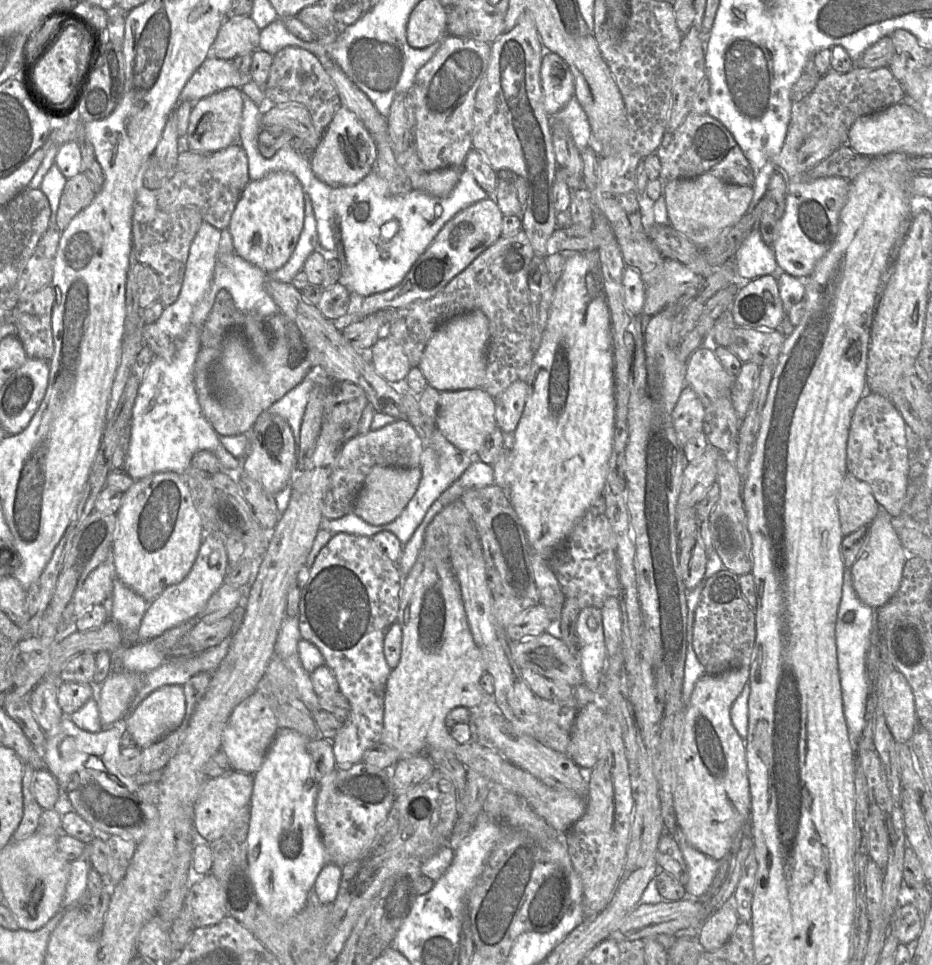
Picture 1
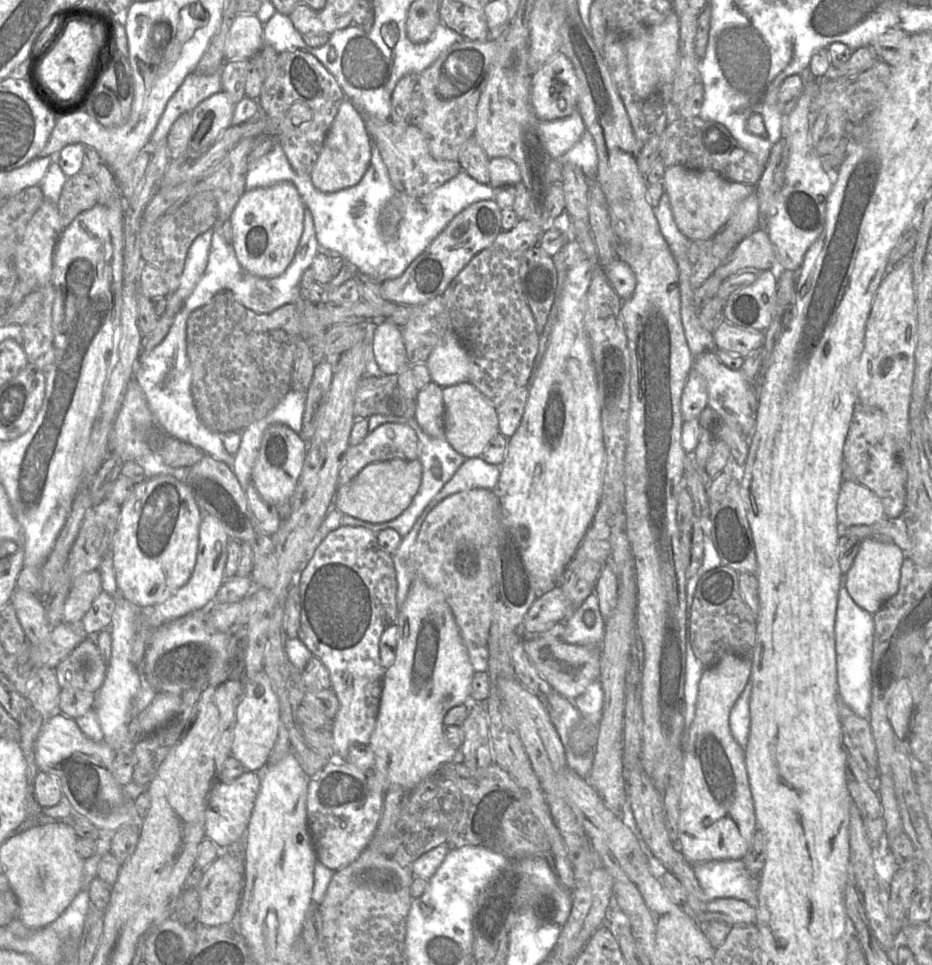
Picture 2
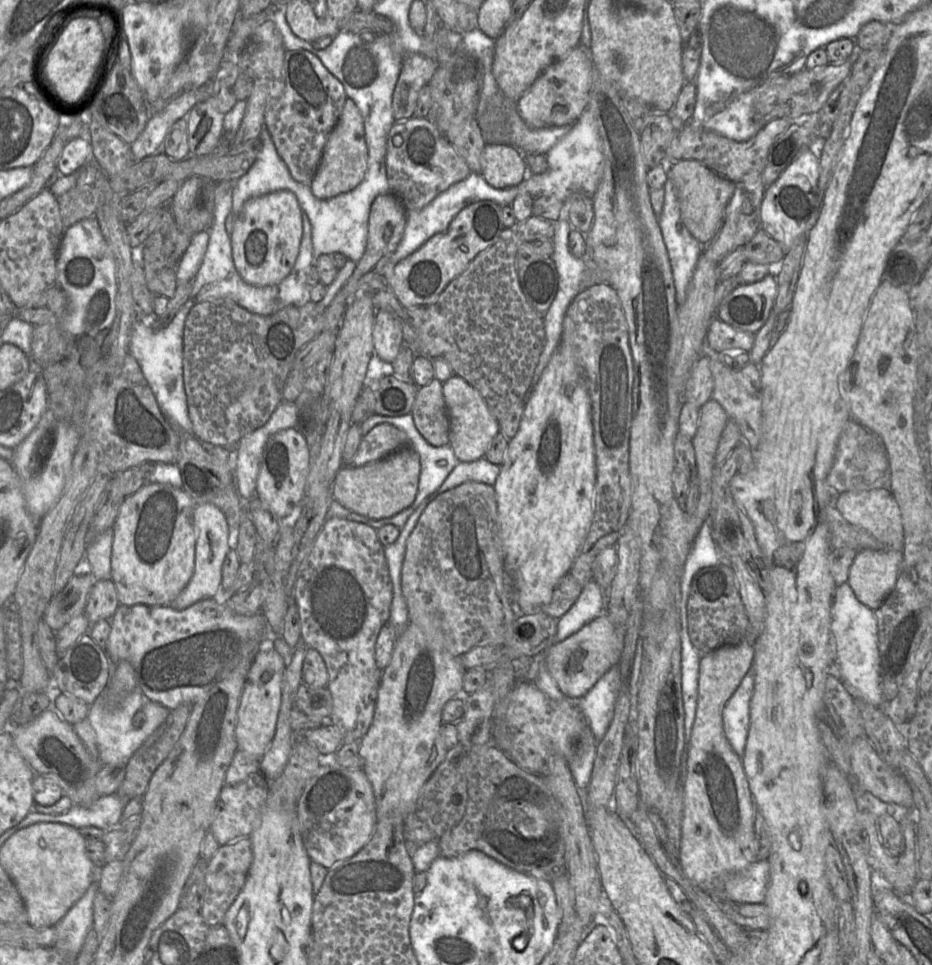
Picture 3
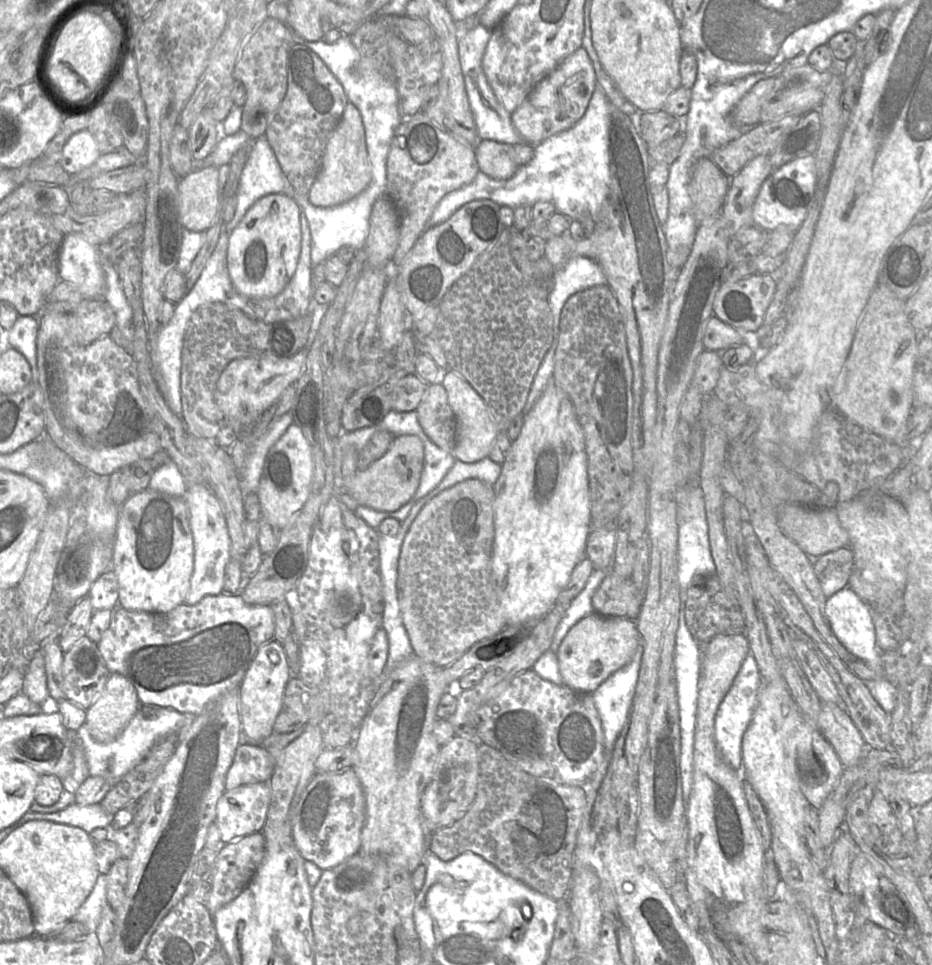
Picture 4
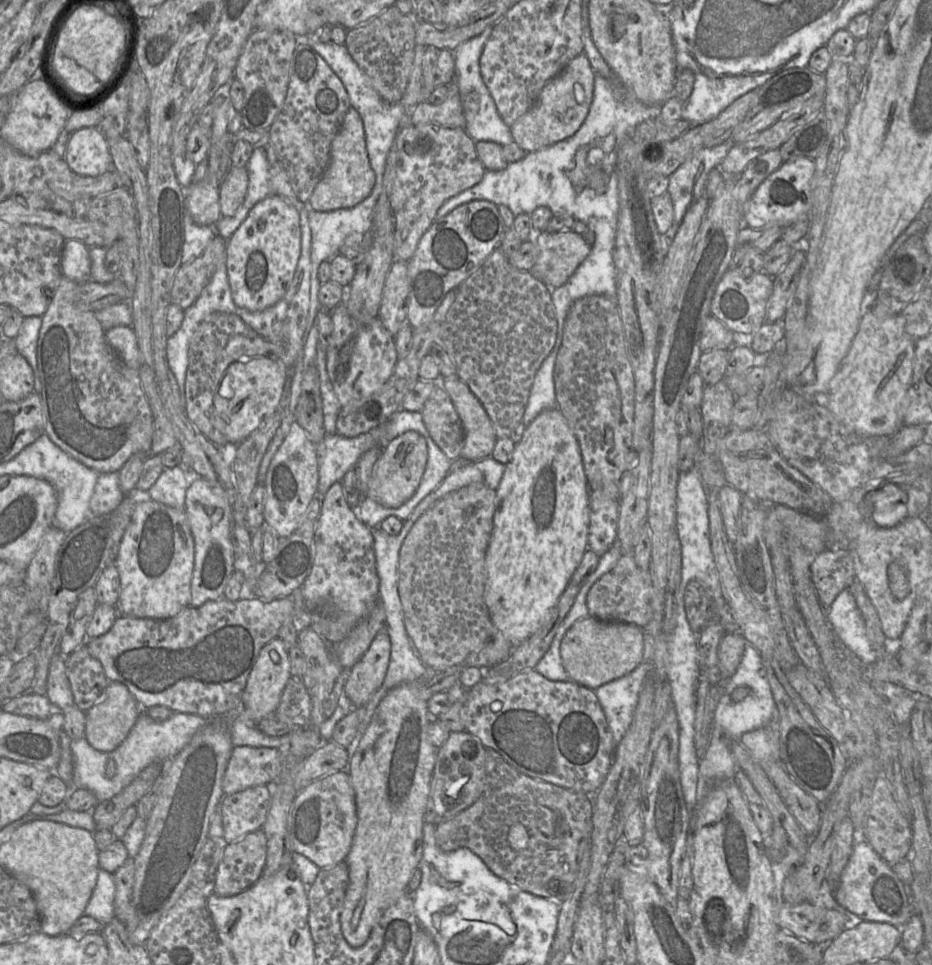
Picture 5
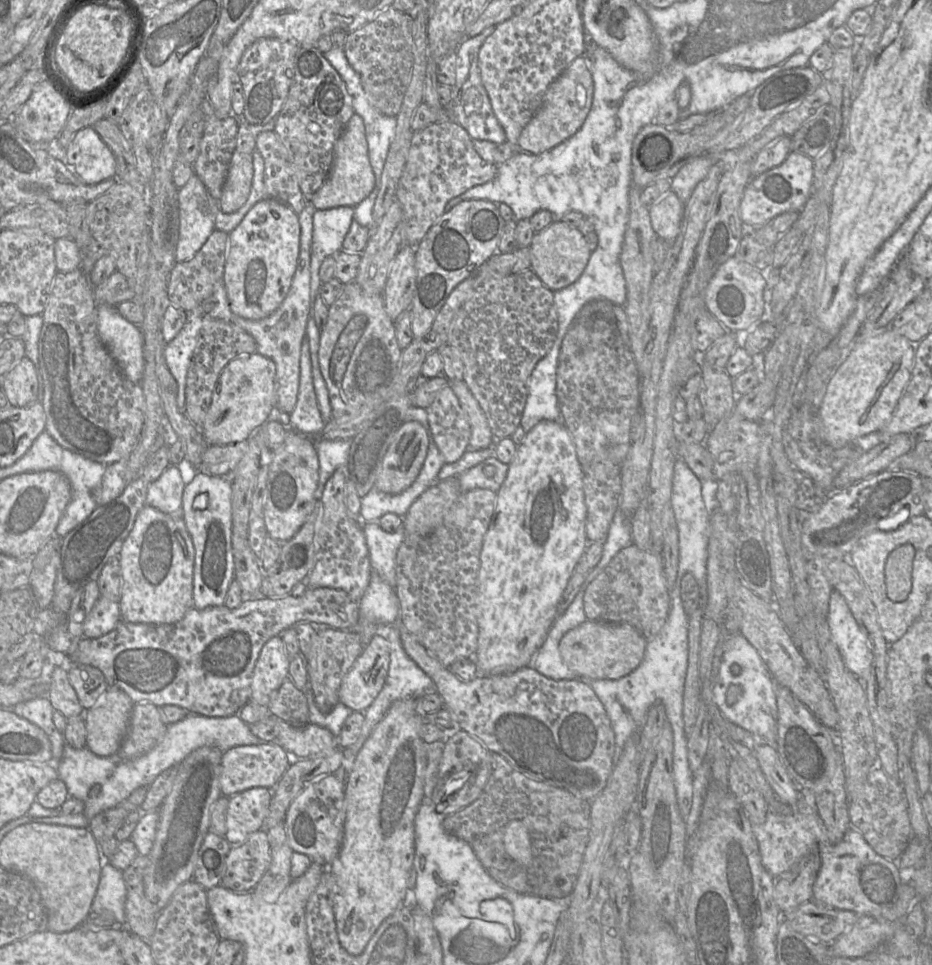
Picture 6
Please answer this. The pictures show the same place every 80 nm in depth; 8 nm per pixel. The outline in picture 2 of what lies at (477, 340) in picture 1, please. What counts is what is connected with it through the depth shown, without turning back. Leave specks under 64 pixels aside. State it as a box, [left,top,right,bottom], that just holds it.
[426,334,470,387]

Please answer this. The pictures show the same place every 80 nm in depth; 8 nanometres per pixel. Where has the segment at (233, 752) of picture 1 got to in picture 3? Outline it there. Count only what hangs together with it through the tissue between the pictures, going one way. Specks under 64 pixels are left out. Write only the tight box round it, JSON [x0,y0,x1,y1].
[237,645,286,758]

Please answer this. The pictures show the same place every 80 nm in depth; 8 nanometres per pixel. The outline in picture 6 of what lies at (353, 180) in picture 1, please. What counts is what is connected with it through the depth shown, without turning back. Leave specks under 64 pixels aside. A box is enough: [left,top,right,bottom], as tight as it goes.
[311,113,375,210]

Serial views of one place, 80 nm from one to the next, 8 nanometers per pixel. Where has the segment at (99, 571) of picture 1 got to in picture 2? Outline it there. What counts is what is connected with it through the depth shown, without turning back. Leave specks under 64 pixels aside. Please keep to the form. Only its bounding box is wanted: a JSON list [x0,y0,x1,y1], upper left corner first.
[61,569,102,623]

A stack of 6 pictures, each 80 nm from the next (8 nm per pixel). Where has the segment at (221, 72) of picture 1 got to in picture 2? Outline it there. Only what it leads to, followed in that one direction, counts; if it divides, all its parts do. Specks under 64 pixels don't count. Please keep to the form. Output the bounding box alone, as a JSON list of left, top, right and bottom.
[142,69,222,154]

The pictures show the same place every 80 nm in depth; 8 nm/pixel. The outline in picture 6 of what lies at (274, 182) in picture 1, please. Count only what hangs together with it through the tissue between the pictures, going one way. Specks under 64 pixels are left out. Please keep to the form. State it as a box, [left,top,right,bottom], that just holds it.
[224,198,300,320]

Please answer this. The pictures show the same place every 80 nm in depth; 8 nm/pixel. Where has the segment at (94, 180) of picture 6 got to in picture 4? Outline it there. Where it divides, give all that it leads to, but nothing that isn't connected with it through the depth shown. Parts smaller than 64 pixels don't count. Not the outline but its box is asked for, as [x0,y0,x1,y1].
[59,129,101,175]

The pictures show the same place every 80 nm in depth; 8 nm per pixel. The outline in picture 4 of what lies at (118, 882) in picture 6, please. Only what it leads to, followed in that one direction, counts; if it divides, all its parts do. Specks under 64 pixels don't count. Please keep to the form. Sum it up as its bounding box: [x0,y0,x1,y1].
[71,873,108,938]

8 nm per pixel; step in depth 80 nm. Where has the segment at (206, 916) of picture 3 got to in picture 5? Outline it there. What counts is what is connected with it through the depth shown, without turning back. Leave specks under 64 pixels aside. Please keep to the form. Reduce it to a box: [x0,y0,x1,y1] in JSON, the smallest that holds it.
[213,829,266,897]

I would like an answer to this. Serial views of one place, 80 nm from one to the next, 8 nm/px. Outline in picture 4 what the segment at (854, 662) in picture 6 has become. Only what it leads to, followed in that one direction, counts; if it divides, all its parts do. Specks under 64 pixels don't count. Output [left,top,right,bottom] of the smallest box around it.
[825,585,882,668]

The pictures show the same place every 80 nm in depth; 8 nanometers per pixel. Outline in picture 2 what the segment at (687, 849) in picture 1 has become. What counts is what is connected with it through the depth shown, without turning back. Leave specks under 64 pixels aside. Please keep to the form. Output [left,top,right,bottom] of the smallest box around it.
[693,859,759,905]

